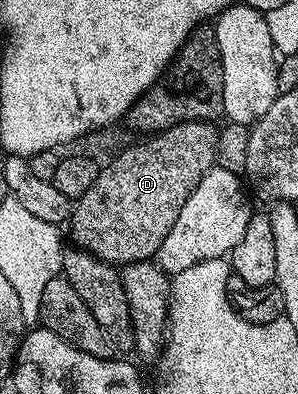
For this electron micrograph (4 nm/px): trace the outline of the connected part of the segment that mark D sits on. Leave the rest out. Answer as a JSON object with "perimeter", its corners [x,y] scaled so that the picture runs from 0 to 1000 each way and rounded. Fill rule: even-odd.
{"perimeter":[[[621,307],[564,322],[544,338],[493,345],[466,368],[443,368],[396,388],[329,431],[322,454],[275,500],[245,513],[228,579],[258,629],[332,652],[386,678],[440,673],[446,662],[497,662],[527,645],[537,617],[577,586],[604,525],[631,515],[631,495],[658,485],[658,464],[685,454],[701,429],[721,426],[718,386],[732,327],[701,307]]]}

